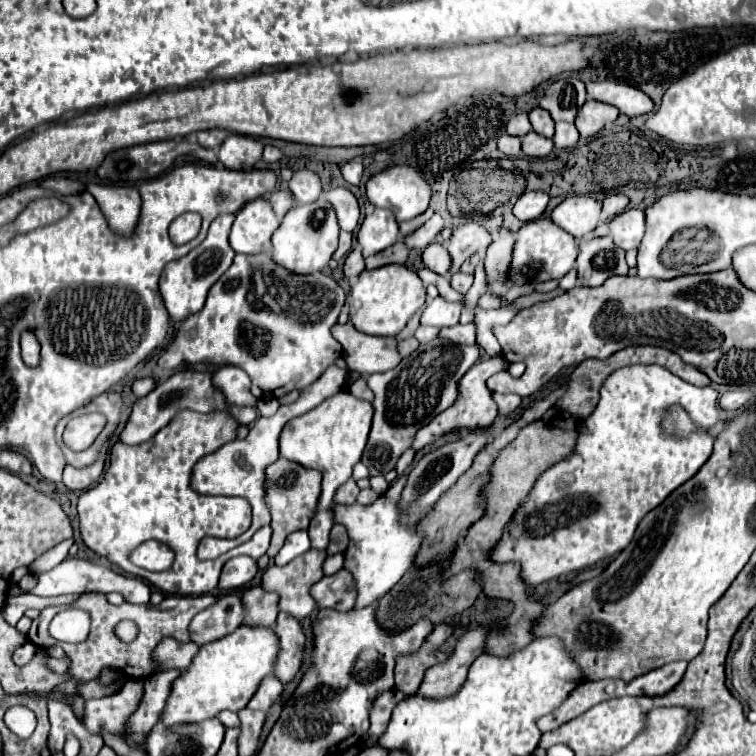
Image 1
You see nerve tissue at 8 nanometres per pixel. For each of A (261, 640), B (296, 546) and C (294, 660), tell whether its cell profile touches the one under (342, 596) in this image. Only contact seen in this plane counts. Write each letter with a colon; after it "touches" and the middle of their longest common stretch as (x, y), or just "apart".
A: apart
B: apart
C: apart

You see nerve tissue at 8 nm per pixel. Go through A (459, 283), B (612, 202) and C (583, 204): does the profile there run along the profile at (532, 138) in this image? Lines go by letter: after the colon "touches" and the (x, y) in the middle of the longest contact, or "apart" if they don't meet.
A: apart
B: apart
C: apart

